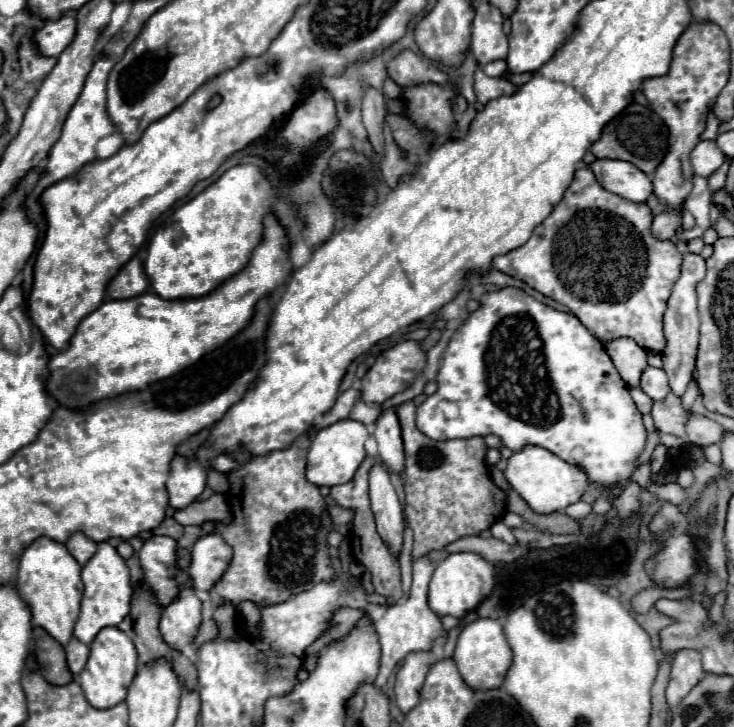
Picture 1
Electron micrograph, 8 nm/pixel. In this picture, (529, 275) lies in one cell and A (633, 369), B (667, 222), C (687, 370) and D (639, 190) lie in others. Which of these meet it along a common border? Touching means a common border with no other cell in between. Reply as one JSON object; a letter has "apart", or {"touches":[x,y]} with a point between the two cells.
{"A":{"touches":[631,339]},"B":{"touches":[655,237]},"C":{"touches":[662,320]},"D":{"touches":[609,190]}}

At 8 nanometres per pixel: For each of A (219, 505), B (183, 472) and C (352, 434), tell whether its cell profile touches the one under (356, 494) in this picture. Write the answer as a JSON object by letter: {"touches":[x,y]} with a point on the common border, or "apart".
{"A":"apart","B":"apart","C":{"touches":[353,474]}}

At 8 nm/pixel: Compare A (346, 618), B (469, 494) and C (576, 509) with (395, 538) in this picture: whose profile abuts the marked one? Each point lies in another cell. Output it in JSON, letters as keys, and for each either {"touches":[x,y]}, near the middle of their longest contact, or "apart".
{"A":"apart","B":{"touches":[404,514]},"C":"apart"}

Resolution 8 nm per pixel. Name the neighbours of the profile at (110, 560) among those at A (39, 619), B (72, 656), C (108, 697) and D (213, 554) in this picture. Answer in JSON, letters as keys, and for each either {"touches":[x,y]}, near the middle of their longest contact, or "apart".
{"A":{"touches":[80,601]},"B":{"touches":[80,641]},"C":{"touches":[96,635]},"D":"apart"}

